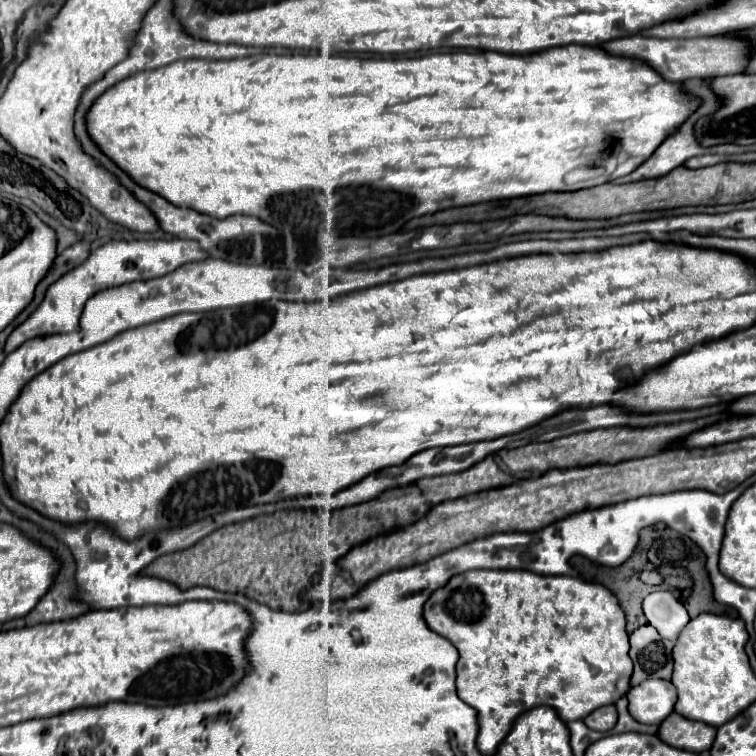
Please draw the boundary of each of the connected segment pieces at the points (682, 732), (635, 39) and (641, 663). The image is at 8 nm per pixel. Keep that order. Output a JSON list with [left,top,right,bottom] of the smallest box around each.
[[658,712,716,752],[600,34,748,82],[630,624,674,686]]

